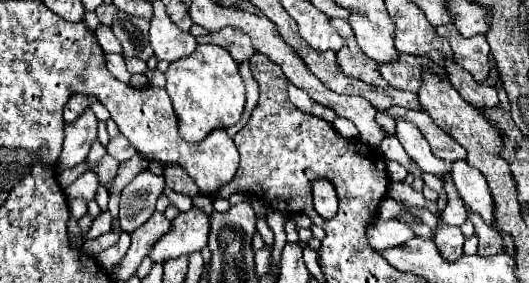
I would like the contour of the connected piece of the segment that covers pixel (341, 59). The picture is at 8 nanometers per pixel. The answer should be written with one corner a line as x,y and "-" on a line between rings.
329,19
331,25
335,29
339,29
339,33
345,37
345,45
337,51
337,65
339,69
349,75
349,77
355,77
355,79
361,79
369,85
375,85
375,87
387,87
389,83
381,77
379,73
379,65
369,59
369,57
363,57
361,49
357,45
353,45
355,37
353,37
353,29
351,25
345,21
345,19

